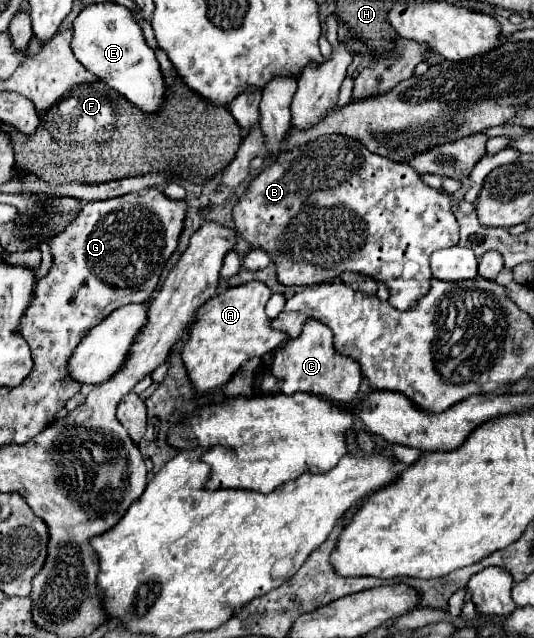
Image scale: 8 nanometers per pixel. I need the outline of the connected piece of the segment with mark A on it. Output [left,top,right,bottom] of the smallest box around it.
[181,282,287,394]

